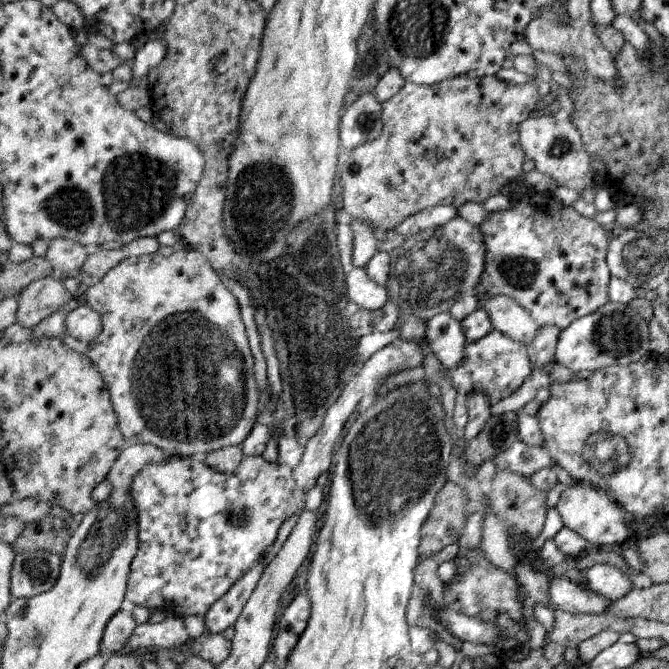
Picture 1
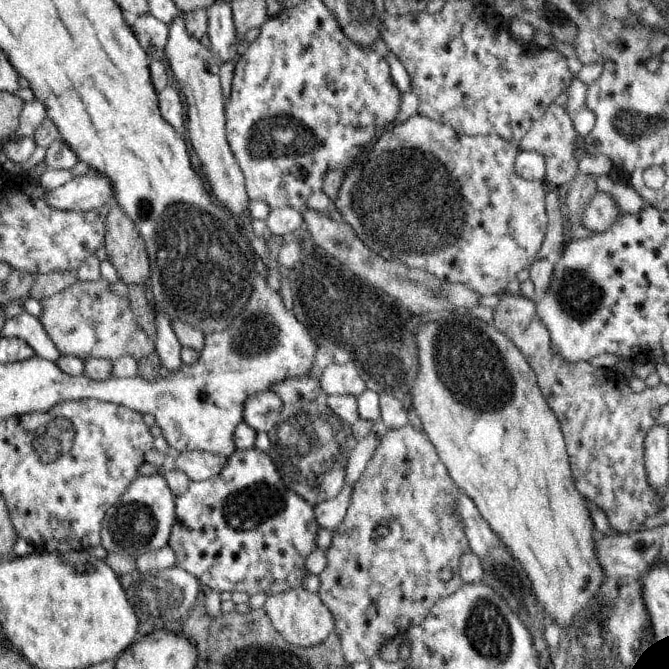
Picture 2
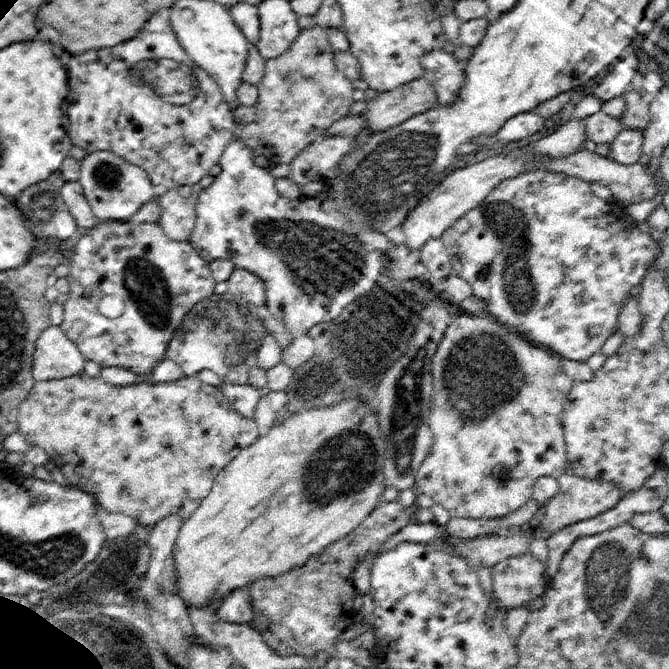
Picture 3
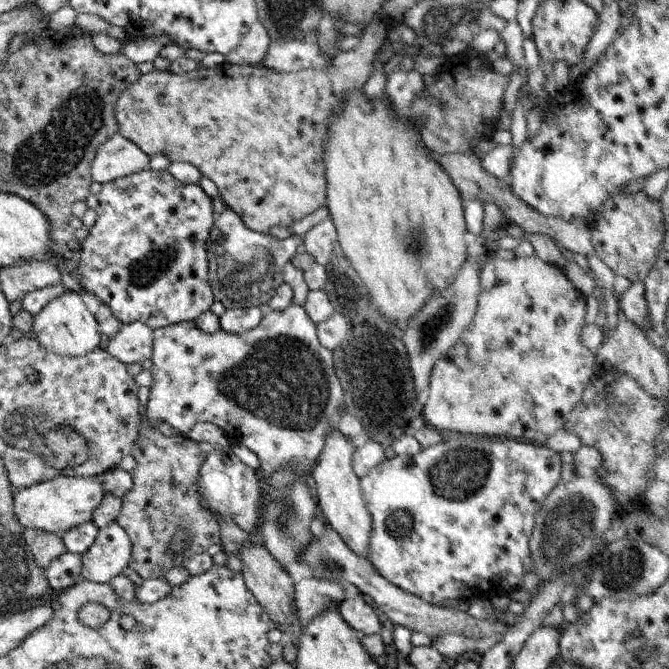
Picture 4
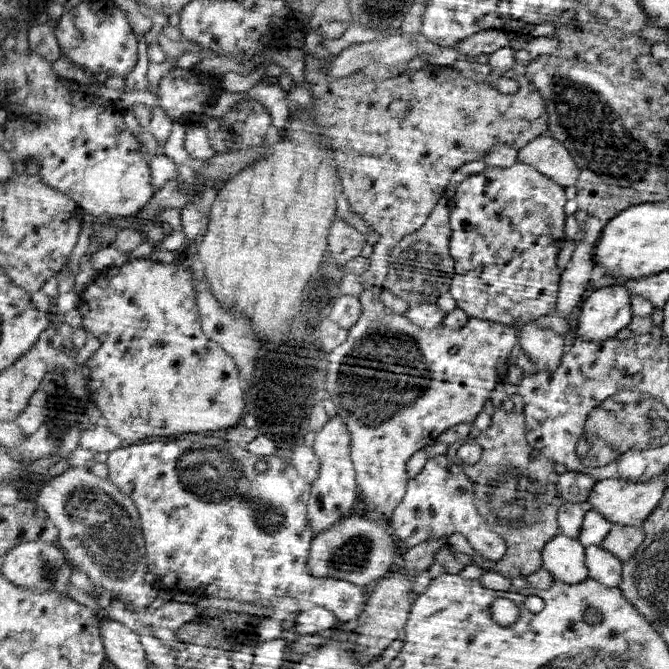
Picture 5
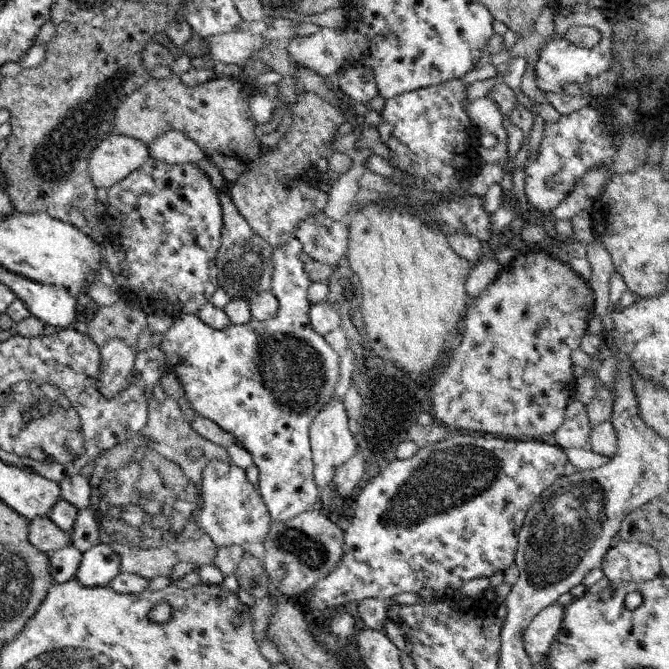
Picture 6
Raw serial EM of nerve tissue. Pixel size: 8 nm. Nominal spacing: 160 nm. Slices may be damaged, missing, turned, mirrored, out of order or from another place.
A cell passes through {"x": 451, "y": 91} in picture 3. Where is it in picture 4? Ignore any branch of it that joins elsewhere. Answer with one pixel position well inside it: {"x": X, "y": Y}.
{"x": 312, "y": 596}

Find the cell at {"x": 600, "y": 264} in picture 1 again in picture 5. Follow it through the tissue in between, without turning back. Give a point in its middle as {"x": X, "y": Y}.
{"x": 507, "y": 225}

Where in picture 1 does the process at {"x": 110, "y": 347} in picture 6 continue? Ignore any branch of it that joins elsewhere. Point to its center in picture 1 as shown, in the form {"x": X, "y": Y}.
{"x": 510, "y": 318}

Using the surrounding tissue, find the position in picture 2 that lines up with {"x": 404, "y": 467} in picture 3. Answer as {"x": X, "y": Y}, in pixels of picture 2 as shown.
{"x": 478, "y": 294}

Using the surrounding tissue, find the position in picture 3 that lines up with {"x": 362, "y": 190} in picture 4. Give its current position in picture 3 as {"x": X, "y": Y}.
{"x": 275, "y": 469}

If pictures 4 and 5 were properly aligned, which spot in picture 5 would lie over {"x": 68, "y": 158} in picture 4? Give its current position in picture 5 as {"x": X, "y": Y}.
{"x": 600, "y": 158}

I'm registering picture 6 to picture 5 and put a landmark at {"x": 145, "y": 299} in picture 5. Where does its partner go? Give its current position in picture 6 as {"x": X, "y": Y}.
{"x": 523, "y": 299}

